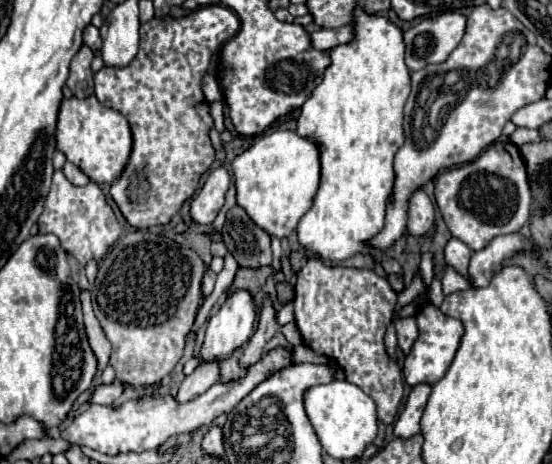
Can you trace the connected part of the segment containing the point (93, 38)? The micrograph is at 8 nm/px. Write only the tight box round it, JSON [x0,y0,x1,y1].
[84,24,102,50]

